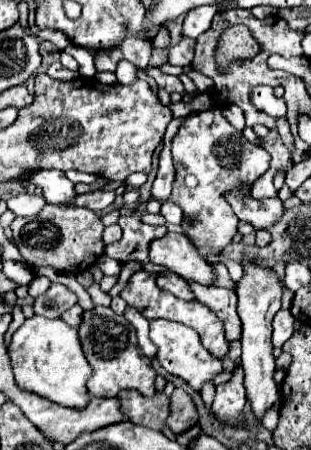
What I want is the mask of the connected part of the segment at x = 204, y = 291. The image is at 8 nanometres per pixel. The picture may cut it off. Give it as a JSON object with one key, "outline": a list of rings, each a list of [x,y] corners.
{"outline":[[[188,281],[190,283],[190,289],[194,293],[194,297],[204,303],[206,307],[210,307],[218,319],[224,323],[224,329],[226,329],[226,339],[228,341],[234,341],[234,339],[240,339],[240,333],[242,333],[242,327],[240,327],[240,319],[236,315],[236,301],[238,297],[234,295],[232,289],[222,289],[222,287],[216,287],[216,285],[200,285],[200,283],[194,283],[194,281]]]}

